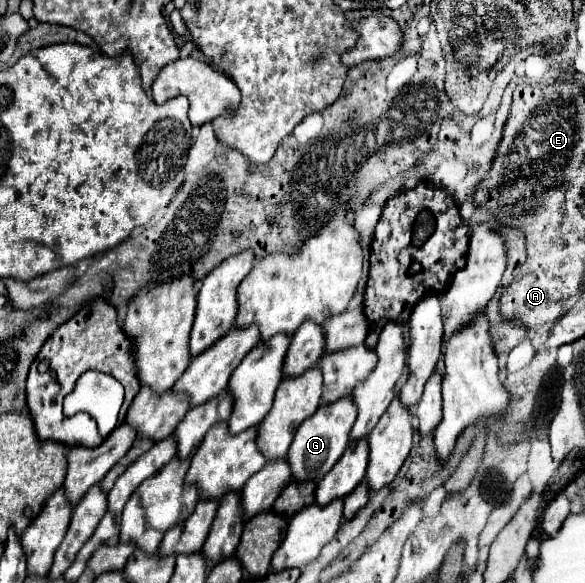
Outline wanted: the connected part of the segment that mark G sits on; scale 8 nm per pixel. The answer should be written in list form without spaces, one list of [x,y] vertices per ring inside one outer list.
[[[344,395],[344,399],[340,397],[334,403],[324,403],[298,427],[288,449],[288,461],[292,467],[292,477],[296,481],[320,481],[326,471],[332,469],[334,463],[342,457],[344,449],[348,447],[348,431],[356,421],[356,405],[352,401],[352,395]]]

